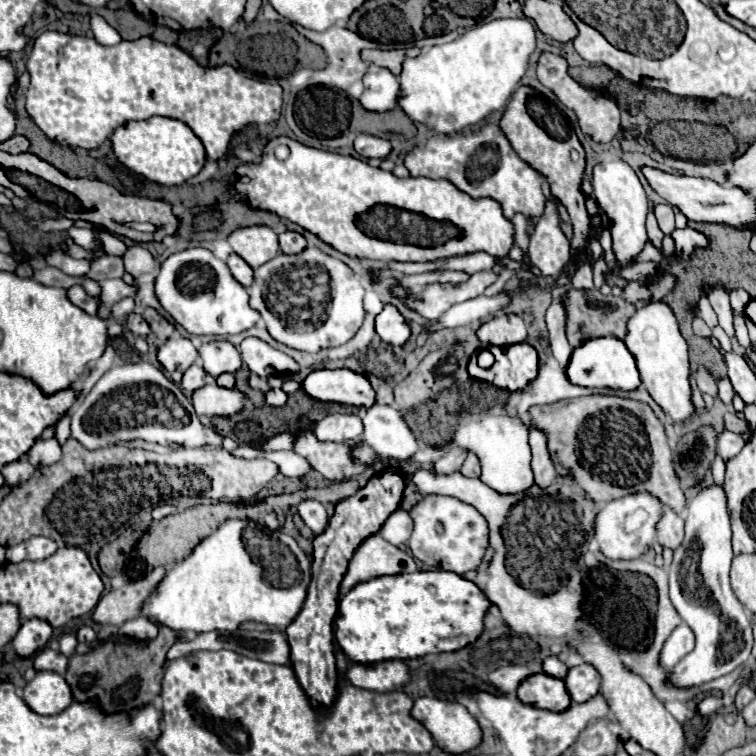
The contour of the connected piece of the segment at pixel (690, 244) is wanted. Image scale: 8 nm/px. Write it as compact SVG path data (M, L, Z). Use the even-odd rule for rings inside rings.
M676 228L672 232L672 240L674 240L676 254L684 254L684 256L690 256L696 248L708 246L708 238L692 228L682 228L682 230Z

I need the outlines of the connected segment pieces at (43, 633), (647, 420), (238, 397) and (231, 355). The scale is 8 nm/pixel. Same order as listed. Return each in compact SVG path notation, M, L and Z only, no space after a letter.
M32 618L32 620L22 622L12 644L20 656L30 656L38 652L40 648L44 648L50 636L52 636L52 626L46 620Z
M606 394L560 400L548 406L534 406L530 410L530 426L546 432L558 474L574 474L576 484L594 502L648 490L676 512L682 512L686 498L672 466L664 426L646 402Z
M218 384L198 388L192 402L202 416L232 416L248 404L248 396L238 388L222 388Z
M216 340L216 342L202 344L202 348L198 352L200 352L200 358L202 358L204 370L214 378L220 376L222 372L234 374L242 366L238 348L234 348L226 340Z

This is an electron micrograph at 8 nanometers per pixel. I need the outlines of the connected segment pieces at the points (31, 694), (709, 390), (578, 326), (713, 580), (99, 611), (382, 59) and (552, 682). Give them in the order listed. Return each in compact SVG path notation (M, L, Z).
M38 672L32 682L24 688L26 704L44 716L52 716L62 712L72 704L72 690L68 682L56 672Z
M698 368L698 372L694 374L694 378L696 378L698 388L700 388L700 392L702 392L702 394L710 394L712 398L716 398L716 396L718 396L716 382L714 382L714 378L708 374L708 370L706 370L706 368Z
M574 290L568 292L568 342L572 348L580 346L588 338L594 336L614 336L614 338L624 338L626 336L626 322L628 316L632 316L636 308L628 304L622 296L604 296L600 290Z
M722 486L704 488L686 510L686 536L684 544L674 550L674 562L670 566L670 600L680 614L680 618L694 630L696 634L696 648L684 656L670 672L668 680L680 688L700 686L714 678L720 678L734 668L742 666L750 658L752 650L752 622L746 616L746 608L740 604L736 594L730 586L730 562L732 562L732 546L730 546L732 530L730 530L730 516L726 510L726 496Z
M158 566L142 580L128 582L120 590L106 592L100 598L100 602L98 602L96 610L94 610L94 616L92 616L94 622L120 626L122 622L126 622L130 618L136 618L140 614L140 610L142 610L144 600L156 590L156 586L164 578L164 574L166 574L166 568Z
M412 46L412 48L404 48L404 50L362 50L360 52L360 58L364 62L370 62L370 64L376 64L376 66L384 66L388 68L394 76L400 74L400 68L402 68L402 62L408 58L408 56L418 56L418 48Z
M532 674L518 686L518 698L524 704L562 712L570 706L570 696L564 680L552 678L548 674Z

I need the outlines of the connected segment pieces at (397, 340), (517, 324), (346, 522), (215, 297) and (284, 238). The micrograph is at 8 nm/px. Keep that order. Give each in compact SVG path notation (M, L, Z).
M384 304L384 310L376 316L376 332L386 344L402 346L410 336L410 326L396 306Z
M518 314L496 316L488 322L484 322L476 332L482 346L488 346L488 344L496 344L496 346L518 344L518 342L526 340L526 334L528 334L528 326Z
M388 466L386 470L374 474L368 484L354 496L338 502L328 528L314 538L312 582L308 588L308 596L300 614L286 628L292 648L292 668L314 706L330 706L338 694L338 672L334 662L334 620L338 612L338 588L348 570L348 562L360 542L376 534L384 520L398 508L404 488L406 482L400 468Z
M186 248L170 254L160 266L154 292L162 308L190 334L226 336L240 334L256 324L260 314L250 308L246 288L234 280L226 262L206 248Z
M282 232L280 234L280 248L284 254L298 254L306 248L306 238L298 232Z

